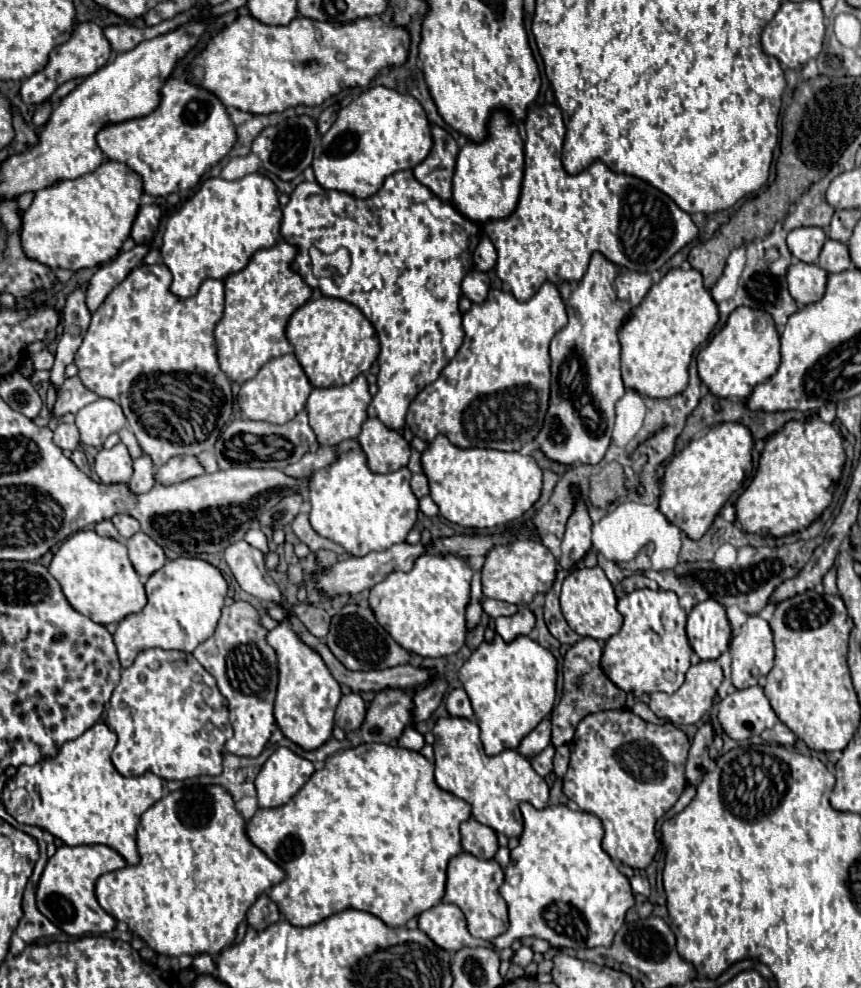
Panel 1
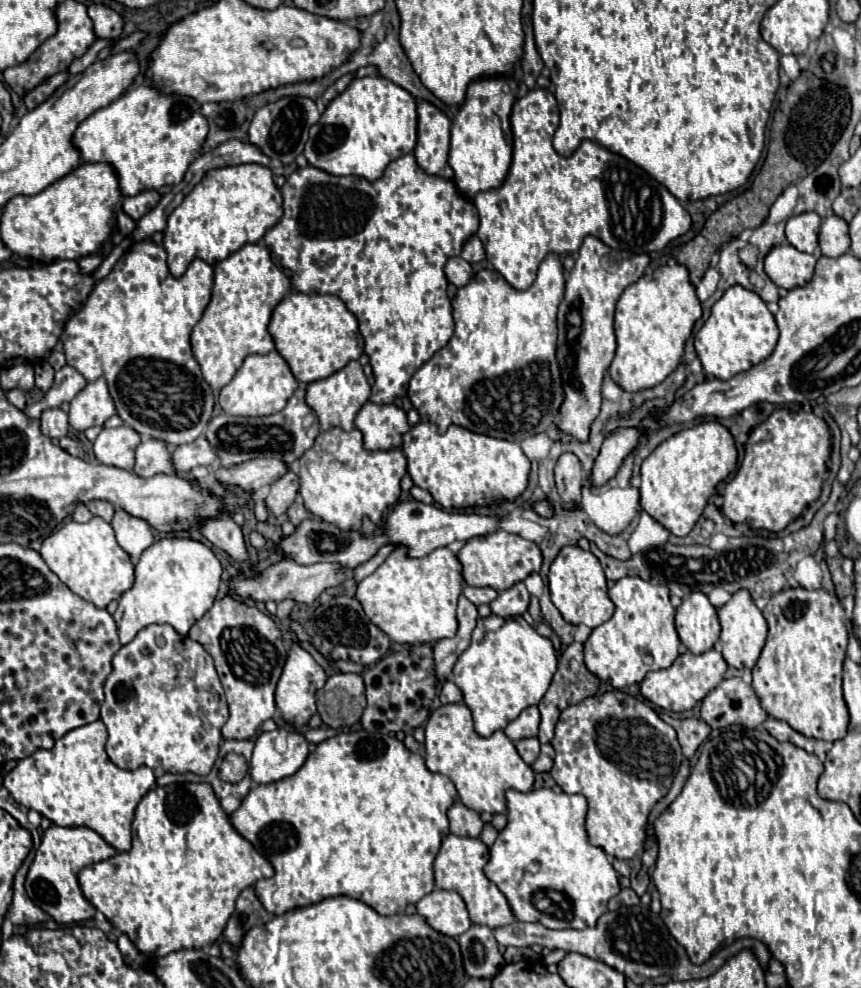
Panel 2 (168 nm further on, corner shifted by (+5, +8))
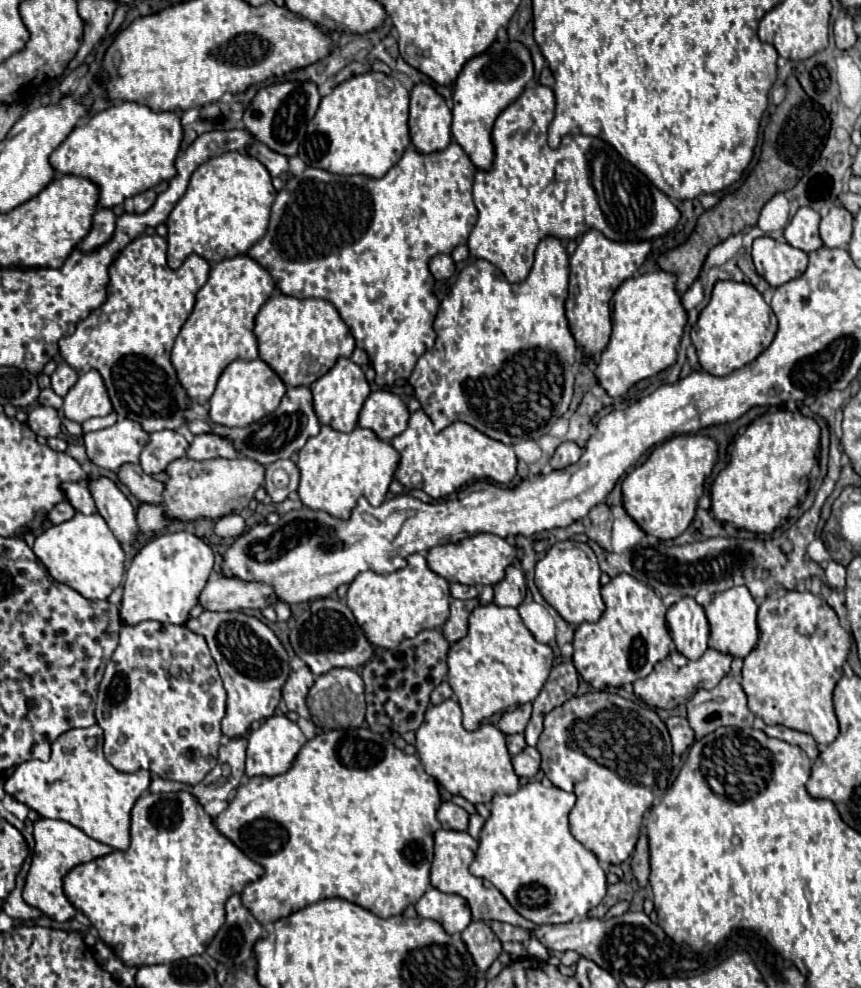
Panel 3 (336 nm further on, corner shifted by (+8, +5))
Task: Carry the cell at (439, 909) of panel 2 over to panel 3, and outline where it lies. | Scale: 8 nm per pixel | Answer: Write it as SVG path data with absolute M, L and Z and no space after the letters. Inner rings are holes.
M430 888L416 902L416 912L422 918L440 922L446 934L460 934L472 922L470 908L464 898L456 894L444 894L436 888Z

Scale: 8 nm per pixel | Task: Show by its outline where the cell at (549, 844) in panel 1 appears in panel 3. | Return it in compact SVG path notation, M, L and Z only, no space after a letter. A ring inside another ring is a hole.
M530 782L516 794L496 794L492 798L492 814L480 832L480 846L470 872L490 880L510 906L534 924L566 924L574 918L586 918L606 896L608 882L598 858L570 834L568 814L574 804L576 796L572 792L544 786L542 782Z

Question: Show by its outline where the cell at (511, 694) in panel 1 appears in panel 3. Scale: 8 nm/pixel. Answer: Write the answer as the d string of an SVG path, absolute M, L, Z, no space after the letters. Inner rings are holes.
M476 606L468 620L466 638L450 646L448 652L448 684L462 708L464 728L478 730L484 722L494 722L506 710L532 702L548 680L552 660L552 648L530 634L516 608Z

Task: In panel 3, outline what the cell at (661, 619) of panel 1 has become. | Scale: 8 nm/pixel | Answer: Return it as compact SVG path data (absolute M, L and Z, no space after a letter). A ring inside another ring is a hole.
M618 574L602 586L606 610L594 624L582 624L574 634L574 666L578 674L596 690L620 688L648 676L670 652L670 632L666 626L666 606L662 598L630 574Z

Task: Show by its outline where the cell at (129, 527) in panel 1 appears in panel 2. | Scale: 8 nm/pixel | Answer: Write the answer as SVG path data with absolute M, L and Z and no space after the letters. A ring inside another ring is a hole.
M89 501L87 507L89 507L89 511L91 511L93 515L97 515L97 517L101 517L101 519L105 519L105 521L111 521L113 511L115 511L109 501Z

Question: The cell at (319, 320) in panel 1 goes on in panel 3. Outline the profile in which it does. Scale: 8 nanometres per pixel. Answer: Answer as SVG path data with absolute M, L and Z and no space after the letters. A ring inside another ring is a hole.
M274 292L260 308L254 334L258 338L260 360L264 360L286 386L310 386L324 376L338 358L350 358L356 348L348 326L328 300L300 300L280 292Z

